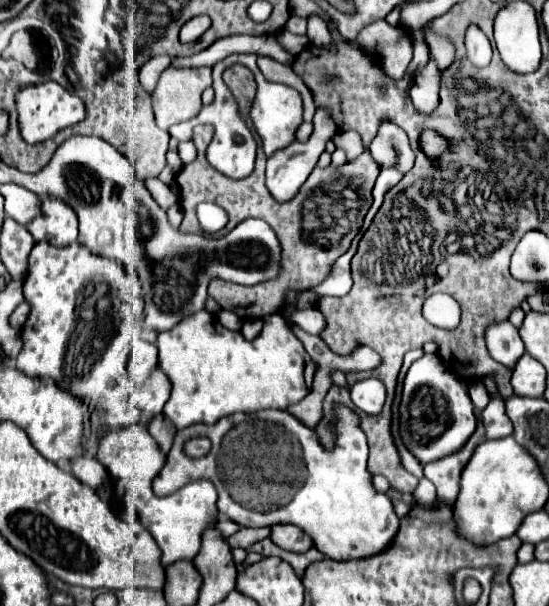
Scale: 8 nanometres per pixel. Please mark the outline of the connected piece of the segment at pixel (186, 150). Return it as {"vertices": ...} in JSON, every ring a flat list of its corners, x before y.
{"vertices":[[189,140,189,142,179,142,179,158,183,164,189,164,193,162,195,158,195,144]]}

